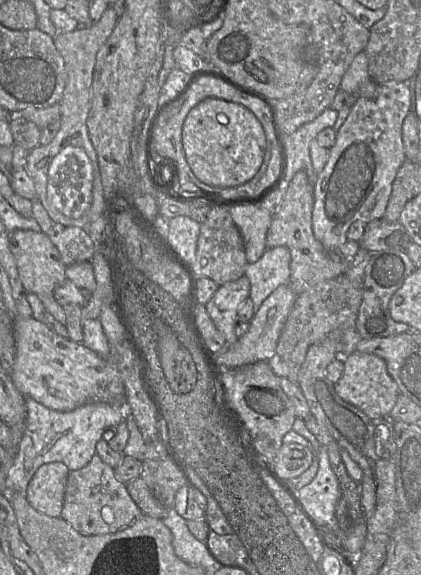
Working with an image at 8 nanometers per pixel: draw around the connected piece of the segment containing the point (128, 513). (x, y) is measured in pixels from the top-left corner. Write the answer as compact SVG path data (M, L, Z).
M97 453L83 468L69 471L60 517L67 521L79 533L83 535L116 533L129 527L142 514L142 511L130 496L126 484L117 479L114 468L104 463Z

